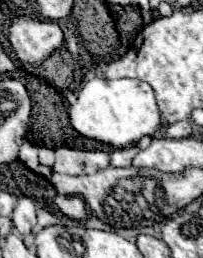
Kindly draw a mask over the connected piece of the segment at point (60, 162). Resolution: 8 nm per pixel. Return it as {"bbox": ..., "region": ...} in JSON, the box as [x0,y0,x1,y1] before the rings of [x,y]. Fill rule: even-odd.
{"bbox":[53,147,109,175],"region":[[[59,147],[55,151],[53,171],[65,175],[91,175],[109,167],[109,155],[105,151],[81,151],[71,147]]]}

